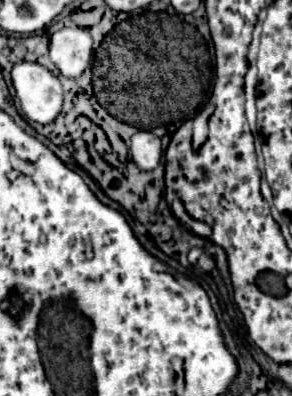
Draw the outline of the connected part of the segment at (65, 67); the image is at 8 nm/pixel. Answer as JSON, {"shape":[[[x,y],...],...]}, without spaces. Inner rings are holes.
{"shape":[[[61,28],[51,34],[49,54],[63,76],[81,76],[93,54],[91,36],[79,28]]]}

